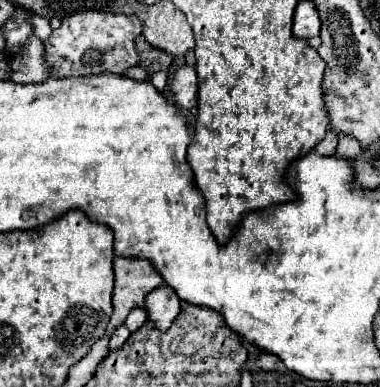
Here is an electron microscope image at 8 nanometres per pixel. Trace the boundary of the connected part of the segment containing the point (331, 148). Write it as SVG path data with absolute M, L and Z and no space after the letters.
M327 132L325 138L315 146L315 154L333 156L333 154L335 154L335 148L337 148L337 138L335 138L333 132Z

